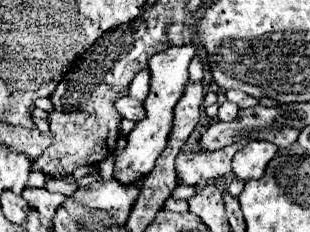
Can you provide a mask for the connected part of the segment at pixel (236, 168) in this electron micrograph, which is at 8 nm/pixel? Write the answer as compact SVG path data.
M249 140L233 158L233 172L241 180L261 178L267 162L277 154L277 144L267 140Z

